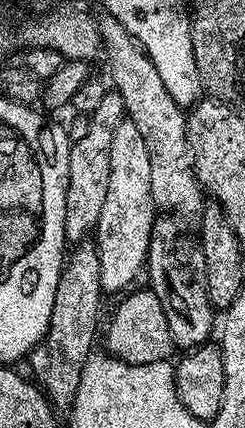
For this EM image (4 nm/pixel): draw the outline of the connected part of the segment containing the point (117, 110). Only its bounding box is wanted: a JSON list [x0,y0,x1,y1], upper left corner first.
[65,93,126,245]

